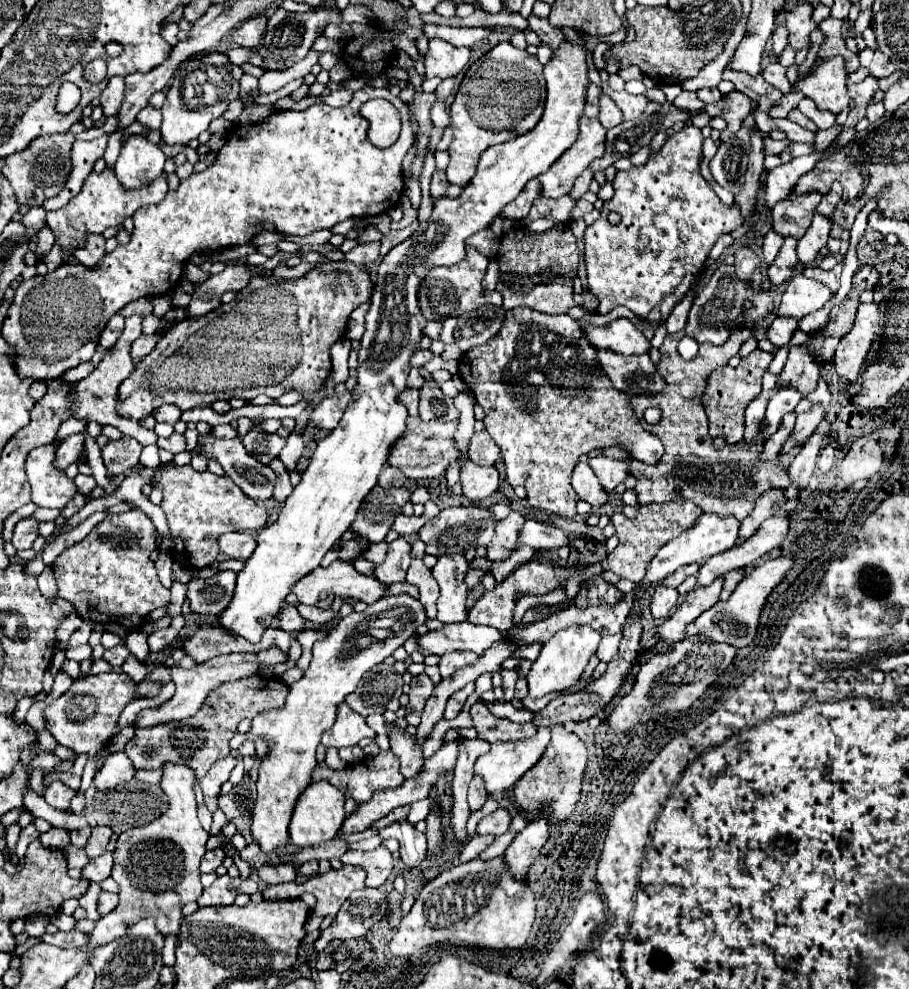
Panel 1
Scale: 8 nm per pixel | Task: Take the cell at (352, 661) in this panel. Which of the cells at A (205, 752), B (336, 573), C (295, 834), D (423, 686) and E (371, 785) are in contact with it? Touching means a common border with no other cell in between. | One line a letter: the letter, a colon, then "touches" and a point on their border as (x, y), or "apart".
A: touches (273, 708)
B: touches (376, 600)
C: touches (292, 811)
D: apart
E: touches (312, 771)

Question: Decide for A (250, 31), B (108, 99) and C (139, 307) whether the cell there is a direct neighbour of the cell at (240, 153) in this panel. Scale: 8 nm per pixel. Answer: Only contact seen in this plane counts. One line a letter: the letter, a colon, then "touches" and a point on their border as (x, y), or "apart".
A: apart
B: apart
C: touches (132, 301)

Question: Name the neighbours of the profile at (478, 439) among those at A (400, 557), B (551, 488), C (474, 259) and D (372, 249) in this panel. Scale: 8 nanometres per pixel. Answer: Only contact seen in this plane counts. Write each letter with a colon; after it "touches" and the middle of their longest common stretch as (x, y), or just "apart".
A: apart
B: touches (494, 441)
C: apart
D: apart

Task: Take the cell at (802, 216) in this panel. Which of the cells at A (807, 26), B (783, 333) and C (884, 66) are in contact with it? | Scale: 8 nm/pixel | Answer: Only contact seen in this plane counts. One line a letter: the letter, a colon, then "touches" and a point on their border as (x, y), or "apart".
A: apart
B: apart
C: apart

